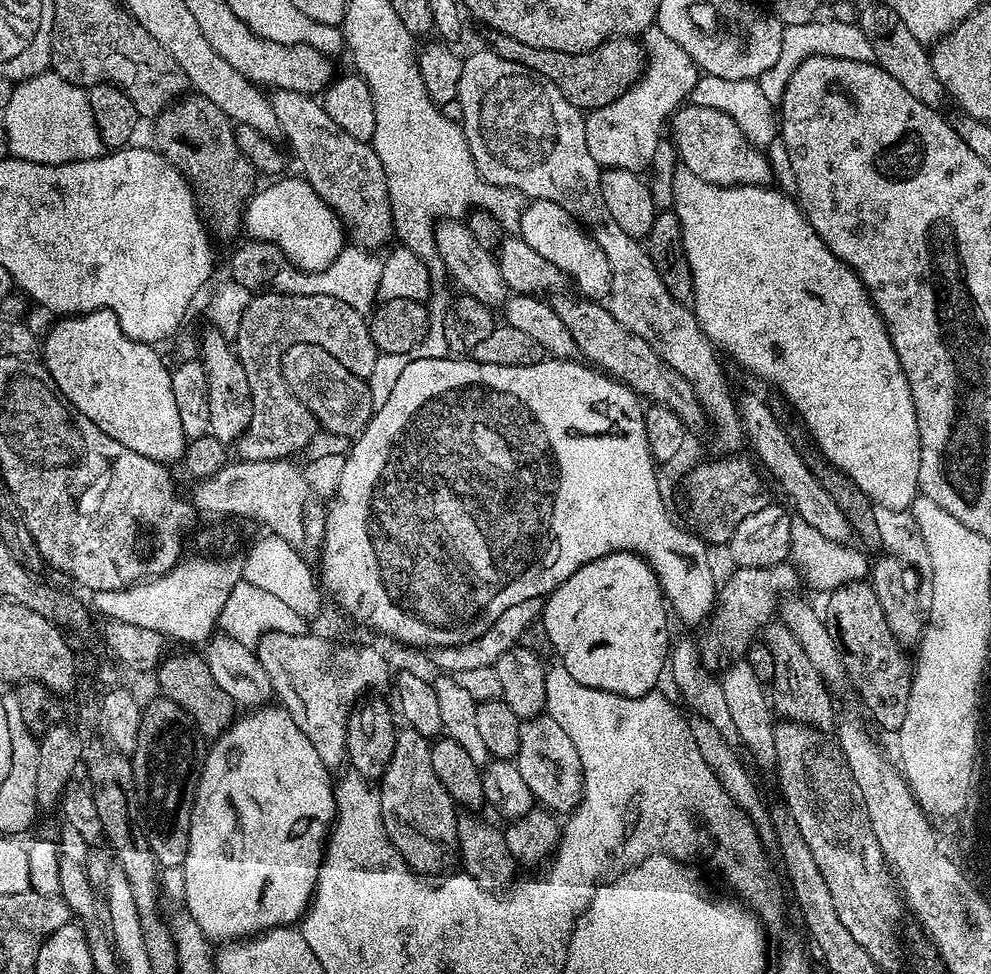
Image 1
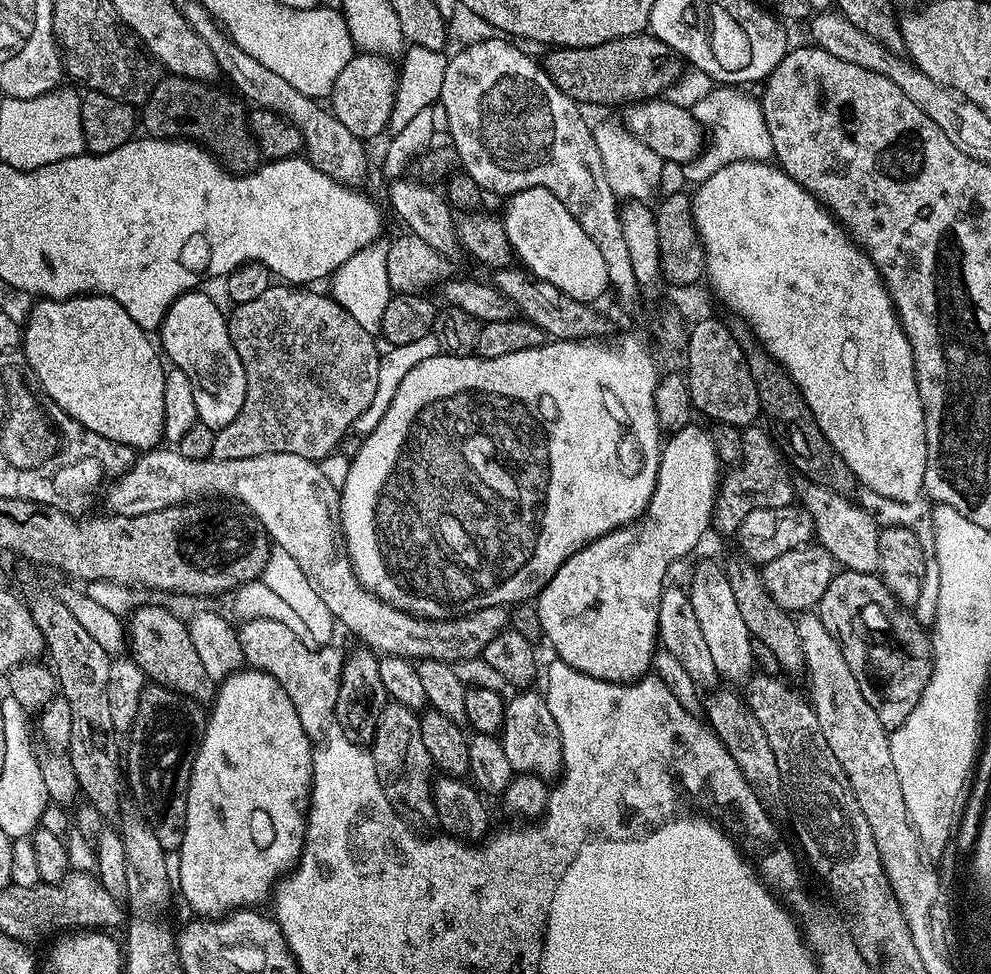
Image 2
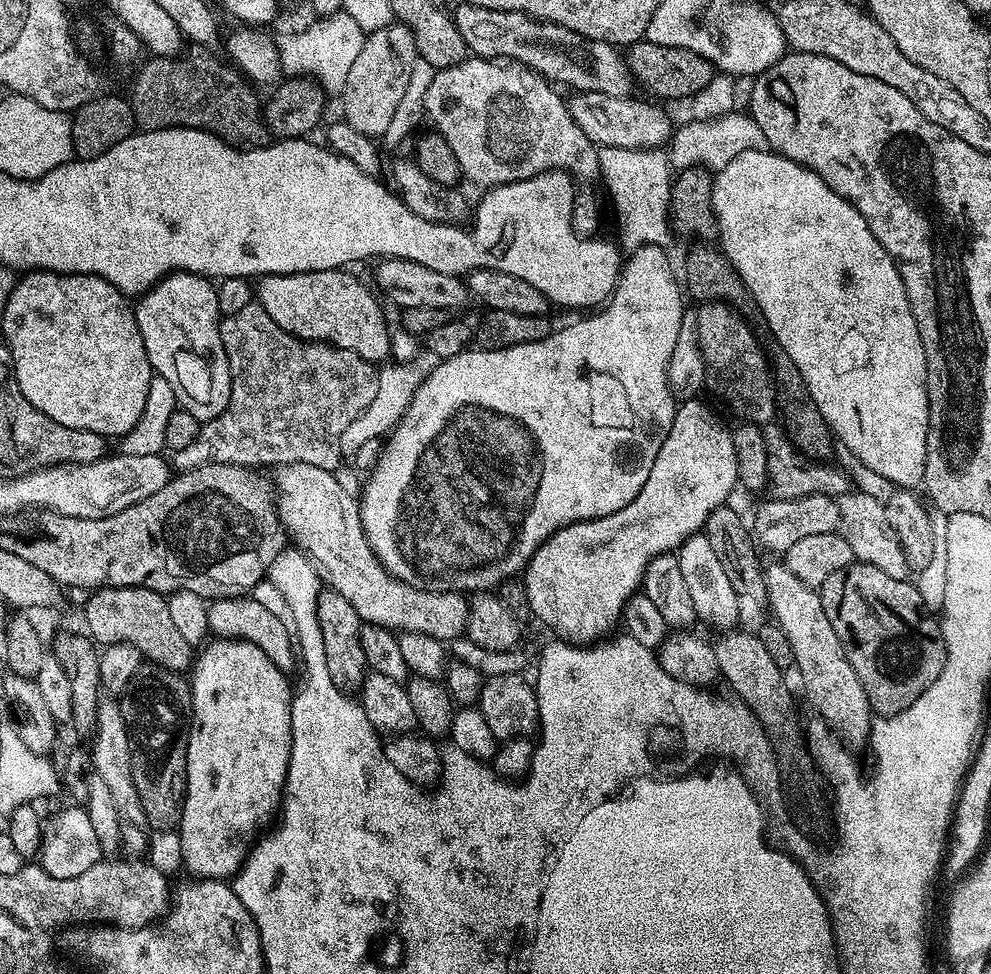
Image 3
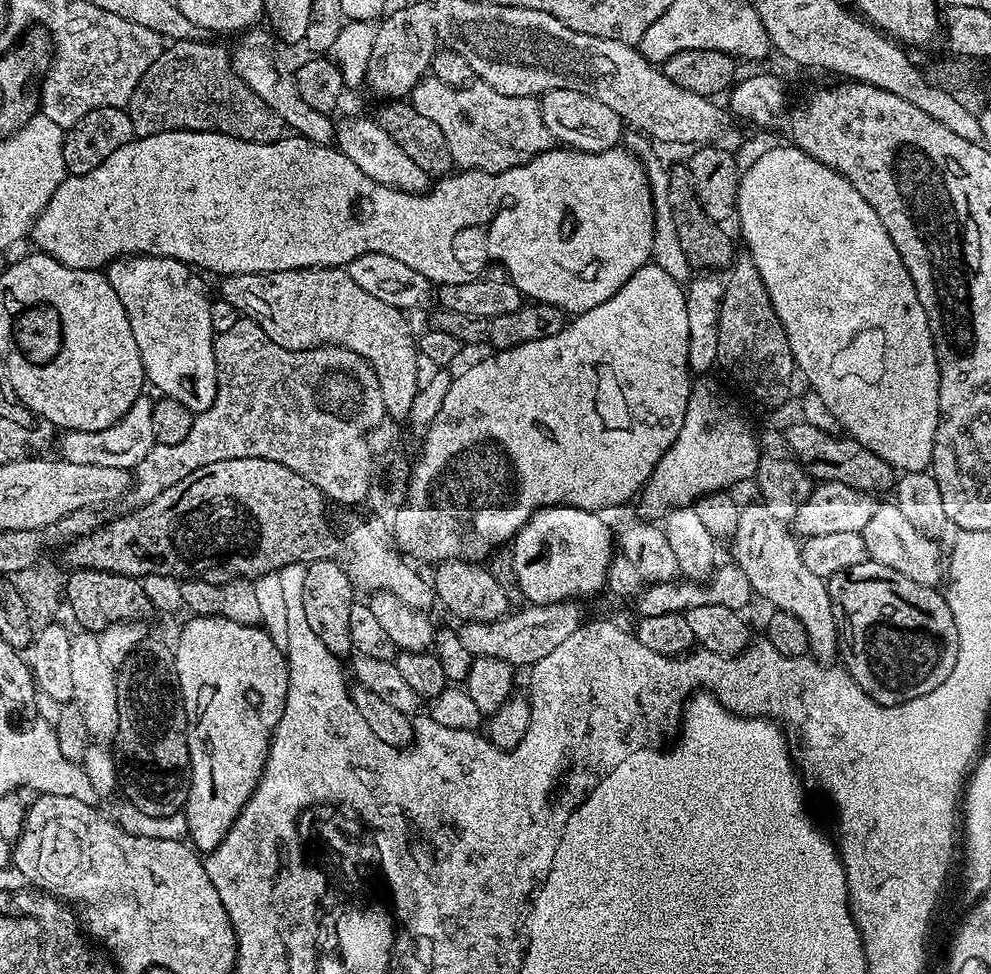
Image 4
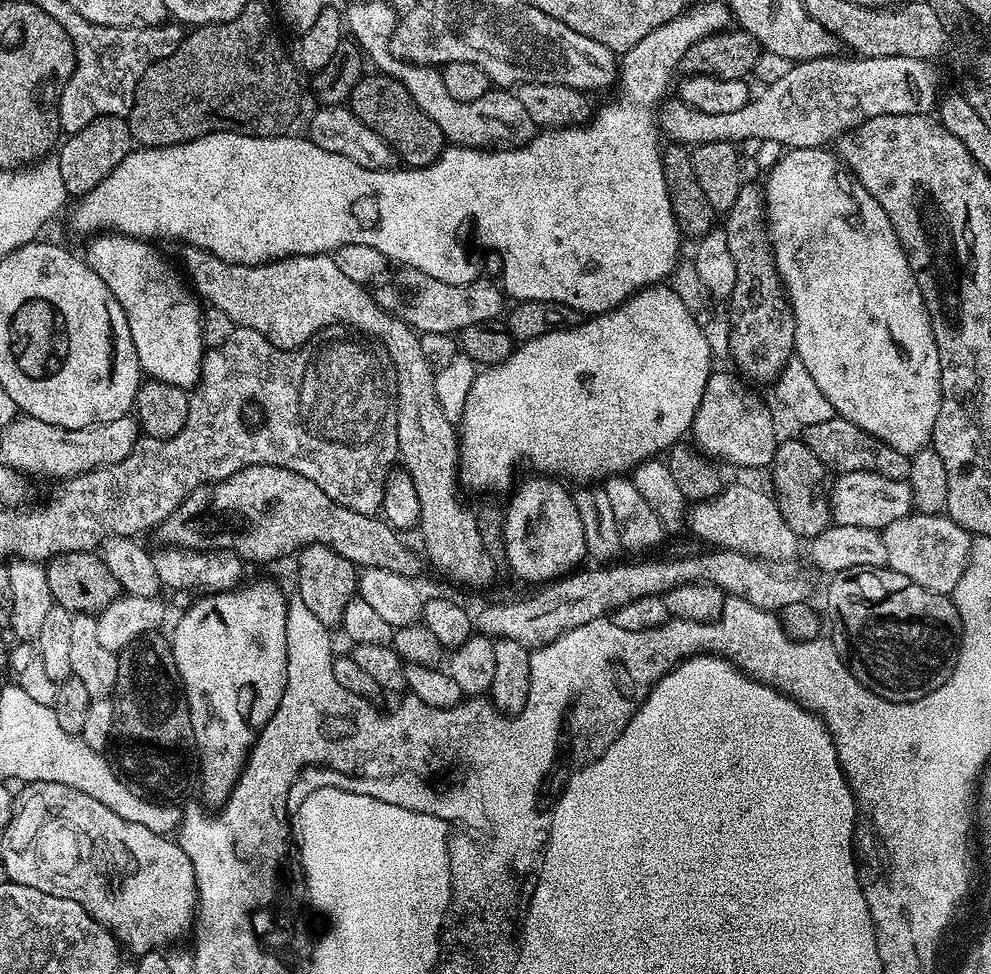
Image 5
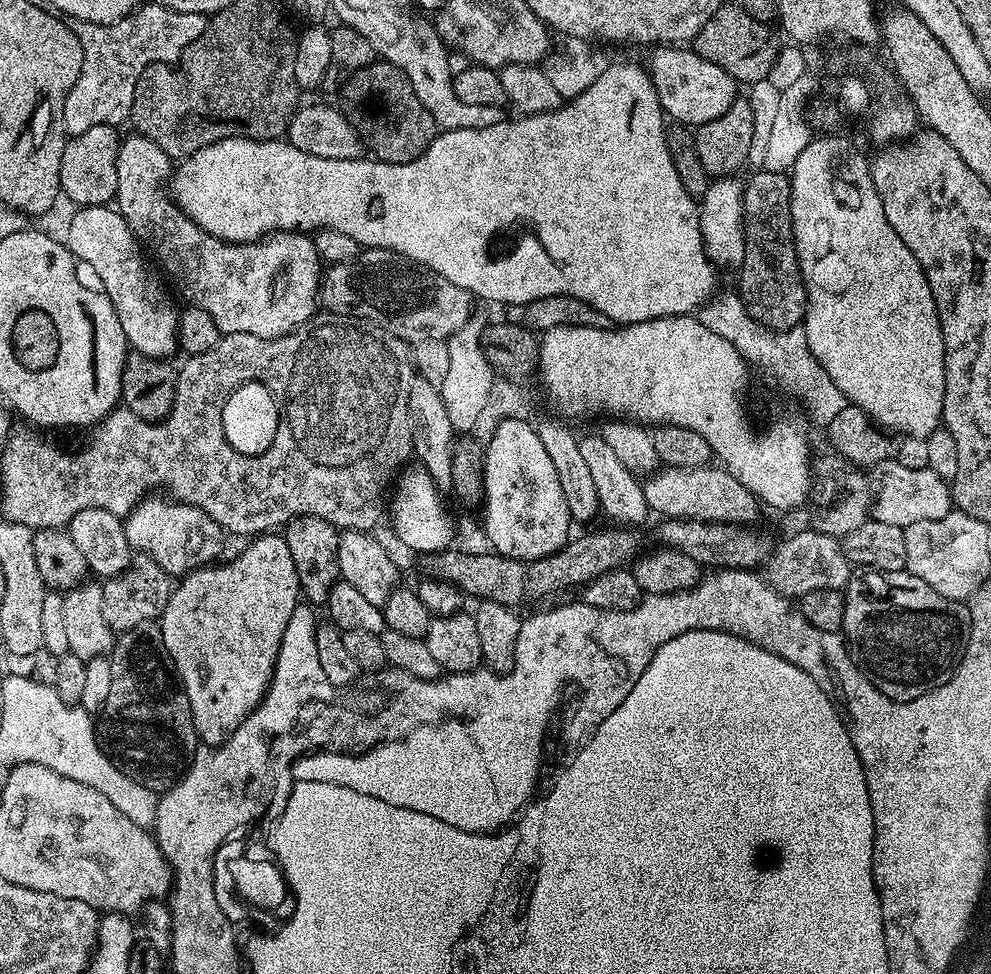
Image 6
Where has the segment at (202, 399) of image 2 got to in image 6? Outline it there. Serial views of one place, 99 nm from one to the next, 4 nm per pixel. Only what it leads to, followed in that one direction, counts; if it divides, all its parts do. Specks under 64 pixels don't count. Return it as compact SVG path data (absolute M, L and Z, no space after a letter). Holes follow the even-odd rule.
M112 206L81 207L76 210L68 224L66 243L73 257L100 279L99 287L110 298L129 345L143 356L153 356L159 360L177 355L176 331L180 325L177 305L172 305L164 289L165 281L156 277L157 269L148 268L144 261L145 249L119 211Z

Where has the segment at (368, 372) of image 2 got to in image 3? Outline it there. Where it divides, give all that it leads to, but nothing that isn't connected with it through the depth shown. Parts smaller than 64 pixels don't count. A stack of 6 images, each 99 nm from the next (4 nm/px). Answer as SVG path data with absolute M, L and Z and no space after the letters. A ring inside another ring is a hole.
M253 302L243 307L242 310L238 310L237 313L225 315L220 322L220 333L222 334L222 346L226 350L226 358L230 362L230 378L232 379L230 402L221 416L201 423L198 438L194 438L194 442L190 446L186 446L186 450L175 453L174 464L176 460L177 469L197 468L200 464L239 464L241 466L257 466L256 464L272 464L271 466L309 464L310 466L318 466L322 470L333 473L342 463L340 454L340 435L342 430L346 430L346 426L350 426L350 422L357 420L370 406L370 402L374 402L374 394L378 394L380 377L377 369L372 369L375 367L369 361L363 360L358 353L352 352L348 348L335 348L332 344L309 342L307 340L300 340L297 336L292 336L286 330L282 330L278 326L278 322L274 322L270 318L270 314L266 314L266 310L259 302ZM284 376L293 376L296 379L296 385L292 389L284 388Z

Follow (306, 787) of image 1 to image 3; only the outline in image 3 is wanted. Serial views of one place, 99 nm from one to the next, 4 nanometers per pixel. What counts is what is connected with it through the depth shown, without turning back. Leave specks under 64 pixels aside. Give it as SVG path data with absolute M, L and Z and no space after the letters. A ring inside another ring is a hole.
M217 639L209 643L203 649L204 653L199 653L194 667L190 672L190 687L192 690L192 719L188 730L188 781L186 782L186 794L184 795L184 809L180 819L178 829L181 840L181 854L183 856L183 867L193 872L193 877L206 880L224 880L235 877L240 871L249 851L250 844L247 840L255 841L256 828L264 828L272 820L272 815L277 815L282 804L282 793L284 791L284 779L288 777L288 763L292 753L292 698L294 688L288 685L289 677L258 646L254 646L245 640L225 640Z

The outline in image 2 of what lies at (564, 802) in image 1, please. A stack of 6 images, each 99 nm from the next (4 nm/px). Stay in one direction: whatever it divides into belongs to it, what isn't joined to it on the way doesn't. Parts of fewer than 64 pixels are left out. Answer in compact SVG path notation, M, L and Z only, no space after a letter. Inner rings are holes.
M520 690L516 696L508 696L504 705L504 721L499 730L502 750L506 750L506 759L510 761L513 773L533 772L535 776L556 778L561 775L562 738L558 730L558 722L554 722L554 714L550 714L550 706L543 695L533 690Z

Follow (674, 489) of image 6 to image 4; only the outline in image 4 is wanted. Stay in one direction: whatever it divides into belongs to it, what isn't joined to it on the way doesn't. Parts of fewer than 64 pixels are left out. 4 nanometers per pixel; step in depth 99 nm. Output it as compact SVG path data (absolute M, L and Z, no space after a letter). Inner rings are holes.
M752 504L745 507L738 518L738 526L730 537L732 543L731 559L746 574L753 593L769 600L773 609L793 616L806 630L808 649L813 660L832 662L838 656L838 637L836 619L832 613L832 599L828 593L825 577L810 574L806 562L802 562L800 544L772 515L767 507L759 508Z

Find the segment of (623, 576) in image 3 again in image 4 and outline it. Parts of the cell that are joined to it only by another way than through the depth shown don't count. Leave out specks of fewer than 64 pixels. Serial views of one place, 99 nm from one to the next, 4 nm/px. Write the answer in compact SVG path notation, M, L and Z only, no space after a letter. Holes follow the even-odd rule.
M700 378L693 383L692 397L686 406L686 418L682 418L682 430L678 430L678 438L662 454L658 466L653 470L652 477L642 489L644 504L652 512L667 513L673 508L686 508L695 505L710 492L723 492L731 489L731 484L739 480L751 481L760 464L760 445L757 433L748 429L748 424L728 405L724 392L715 384L712 378ZM558 504L554 508L541 508L524 524L514 538L510 567L528 604L563 604L576 602L579 596L592 596L604 592L608 583L608 568L612 564L612 532L600 512L588 512L584 508L571 508Z

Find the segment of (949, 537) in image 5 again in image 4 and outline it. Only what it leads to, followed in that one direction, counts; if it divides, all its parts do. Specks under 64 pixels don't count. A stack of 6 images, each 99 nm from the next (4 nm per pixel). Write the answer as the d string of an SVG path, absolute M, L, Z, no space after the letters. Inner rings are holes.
M894 502L877 503L870 514L870 522L866 522L863 530L864 545L868 551L868 559L882 566L890 566L890 570L898 570L898 574L906 574L919 584L935 585L936 579L942 576L941 546L935 539L928 539L898 510Z

